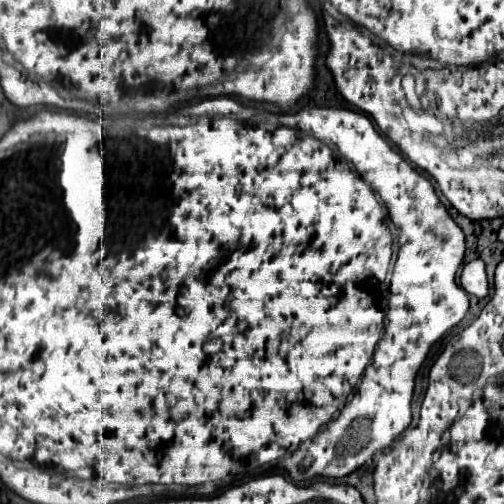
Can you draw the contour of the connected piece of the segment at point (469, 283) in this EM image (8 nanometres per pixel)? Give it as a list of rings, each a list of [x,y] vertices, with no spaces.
[[[473,259],[463,267],[461,285],[469,295],[483,299],[489,295],[489,281],[485,275],[485,263],[481,259]]]

